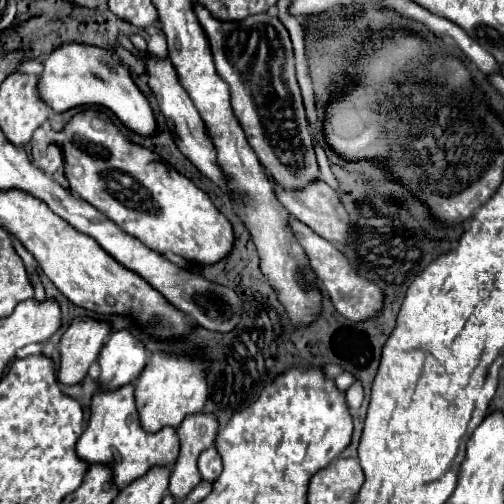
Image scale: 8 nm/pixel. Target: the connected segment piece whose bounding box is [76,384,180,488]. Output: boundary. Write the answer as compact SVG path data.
M134 384L120 386L116 390L106 390L100 388L94 398L92 398L92 416L82 432L78 444L76 444L76 454L80 454L82 460L86 462L102 462L108 464L114 472L116 484L122 488L142 476L148 468L158 466L158 464L174 464L178 456L180 440L176 440L176 430L174 428L162 428L160 432L144 432L140 428L140 420L136 416L136 400L134 400Z

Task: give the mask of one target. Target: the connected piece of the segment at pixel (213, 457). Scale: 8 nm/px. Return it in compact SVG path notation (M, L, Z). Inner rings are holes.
M214 446L206 448L200 458L198 458L198 468L200 468L200 474L204 480L208 482L214 482L216 476L222 472L222 460L220 460L220 454Z

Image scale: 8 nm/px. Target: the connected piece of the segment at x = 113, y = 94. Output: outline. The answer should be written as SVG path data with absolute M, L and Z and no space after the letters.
M68 42L54 48L50 56L42 62L42 74L38 76L36 88L40 98L54 112L66 112L68 108L84 104L102 104L110 108L134 132L152 134L156 128L152 108L144 98L144 94L134 84L130 70L124 68L124 64L118 62L114 54L106 48L78 42Z

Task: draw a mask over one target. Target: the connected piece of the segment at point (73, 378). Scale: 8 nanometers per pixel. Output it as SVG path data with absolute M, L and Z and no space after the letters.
M76 318L60 340L58 380L62 384L78 384L88 374L90 364L98 358L112 332L110 322Z

